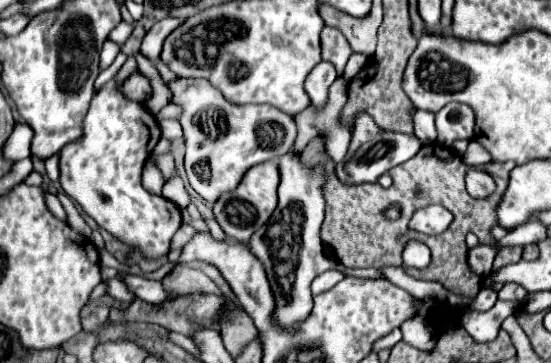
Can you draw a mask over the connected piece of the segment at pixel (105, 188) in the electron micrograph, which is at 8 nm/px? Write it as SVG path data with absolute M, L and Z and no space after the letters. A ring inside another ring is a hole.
M126 60L122 70L94 94L84 118L84 134L60 152L60 184L100 228L132 250L158 260L168 254L170 240L182 224L182 214L170 200L142 188L142 168L160 138L160 128L144 104L128 100L116 90L116 82L128 78L134 68L134 60Z

